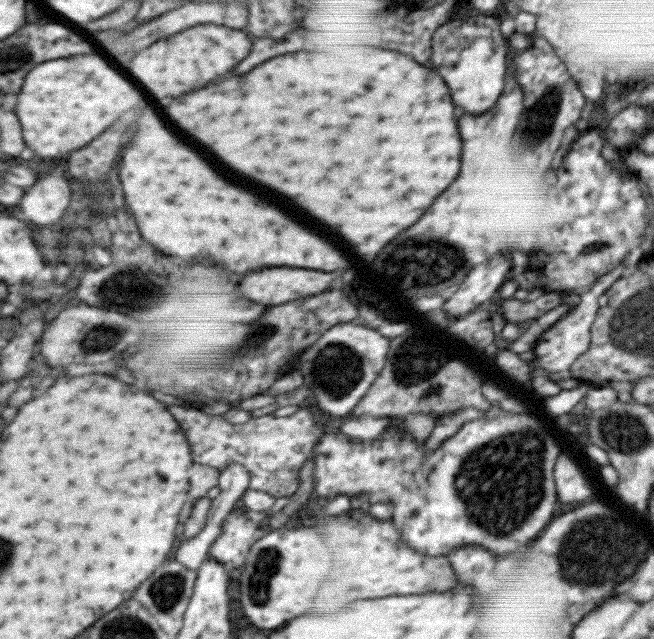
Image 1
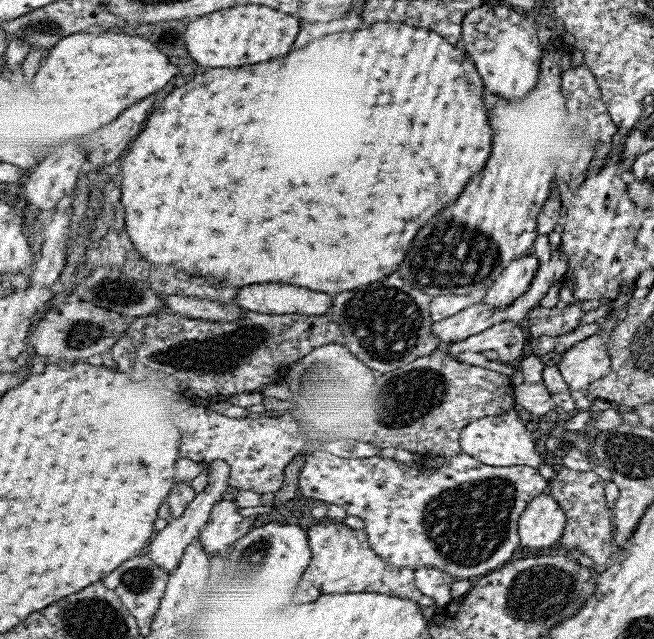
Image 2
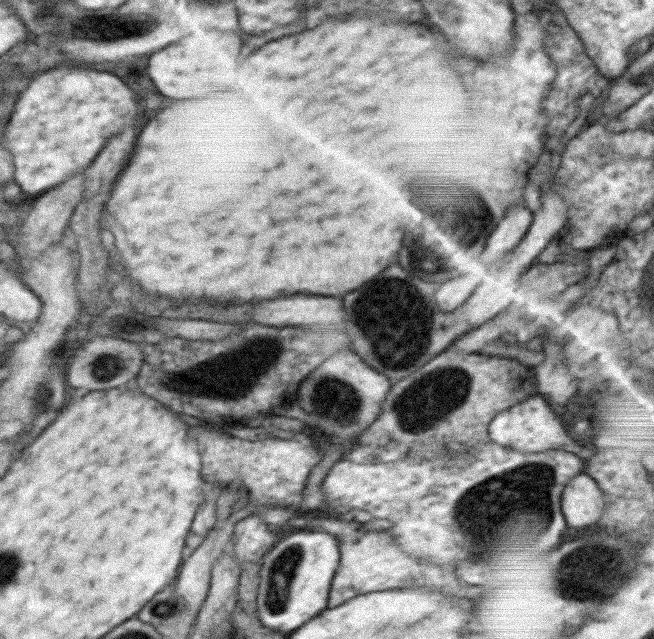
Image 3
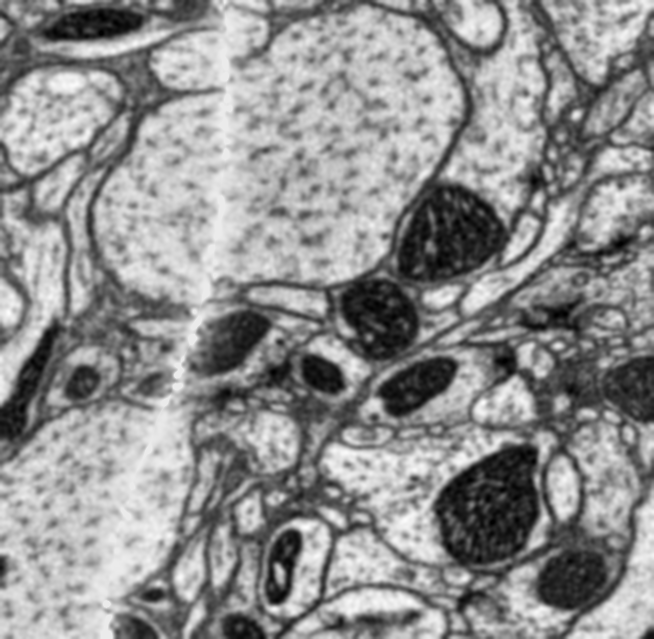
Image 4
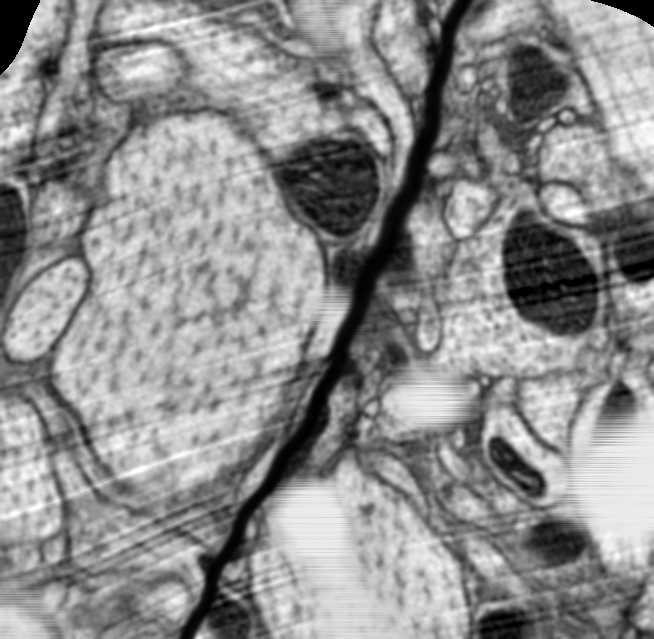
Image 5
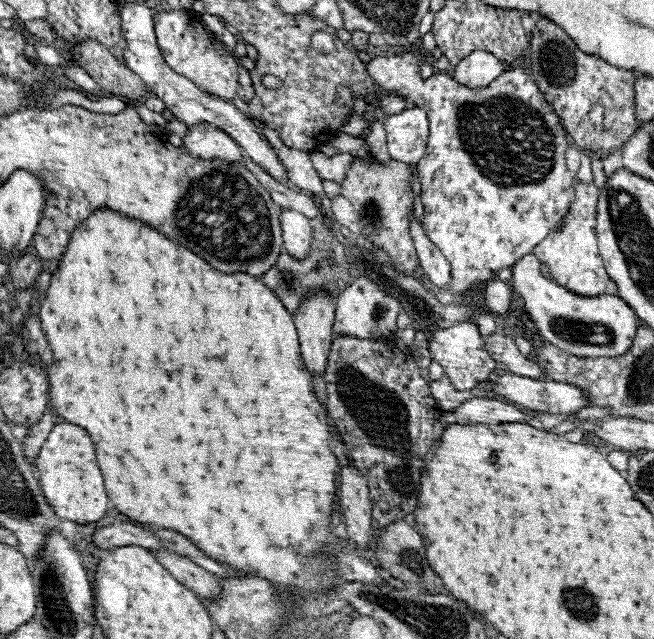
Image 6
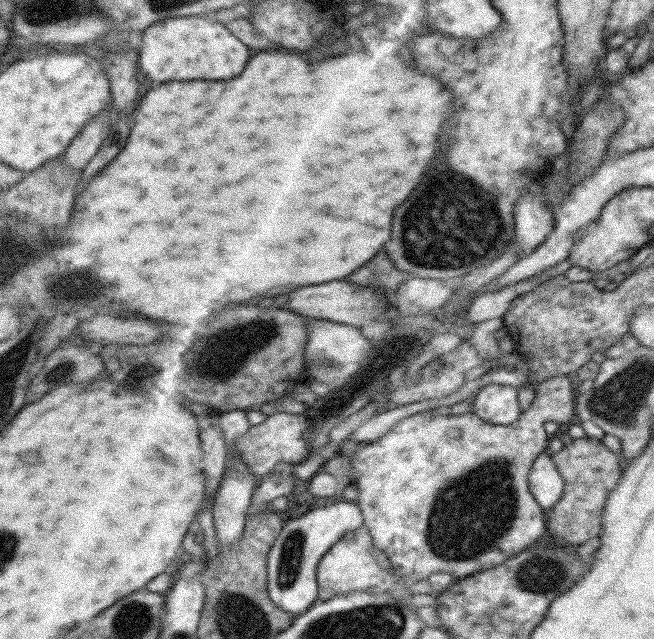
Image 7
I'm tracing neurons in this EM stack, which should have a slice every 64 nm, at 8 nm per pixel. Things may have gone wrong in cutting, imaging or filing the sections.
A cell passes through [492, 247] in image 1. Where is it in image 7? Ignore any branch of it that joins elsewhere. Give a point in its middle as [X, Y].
[511, 97]

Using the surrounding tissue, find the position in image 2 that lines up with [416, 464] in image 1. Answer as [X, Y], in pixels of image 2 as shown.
[393, 492]

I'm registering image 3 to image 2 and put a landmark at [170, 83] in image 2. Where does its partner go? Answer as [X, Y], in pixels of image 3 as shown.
[143, 118]

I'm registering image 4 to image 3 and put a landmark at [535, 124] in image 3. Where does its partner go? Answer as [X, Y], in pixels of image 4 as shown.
[533, 135]

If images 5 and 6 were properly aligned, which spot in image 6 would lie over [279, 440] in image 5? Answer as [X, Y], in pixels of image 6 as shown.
[343, 456]

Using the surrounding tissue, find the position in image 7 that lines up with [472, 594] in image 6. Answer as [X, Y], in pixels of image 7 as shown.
[19, 432]

